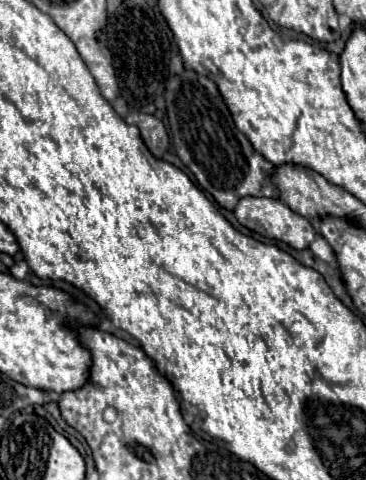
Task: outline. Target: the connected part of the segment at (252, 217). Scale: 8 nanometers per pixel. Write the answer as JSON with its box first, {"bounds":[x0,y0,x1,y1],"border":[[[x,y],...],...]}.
{"bounds":[235,197,315,249],"border":[[[241,197],[237,207],[235,207],[235,217],[239,219],[239,223],[263,237],[269,239],[277,239],[283,241],[295,249],[305,249],[309,247],[309,243],[315,239],[315,227],[311,225],[311,221],[295,211],[291,211],[285,203],[281,203],[279,199],[271,199],[271,197]]]}

